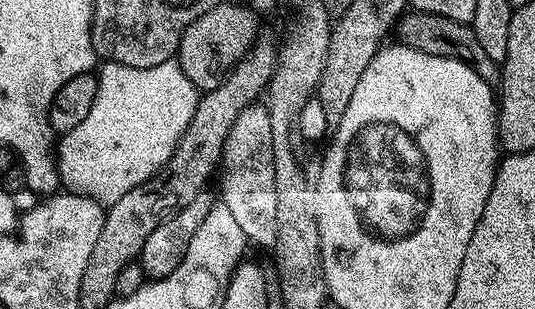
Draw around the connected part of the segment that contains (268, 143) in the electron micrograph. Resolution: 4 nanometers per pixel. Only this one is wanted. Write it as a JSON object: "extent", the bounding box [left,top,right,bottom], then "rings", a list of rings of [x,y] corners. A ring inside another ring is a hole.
{"extent":[220,103,276,249],"rings":[[[255,103],[240,111],[227,134],[222,157],[228,171],[220,183],[221,202],[227,205],[253,246],[272,249],[276,239],[276,179],[272,128],[266,106]]]}

